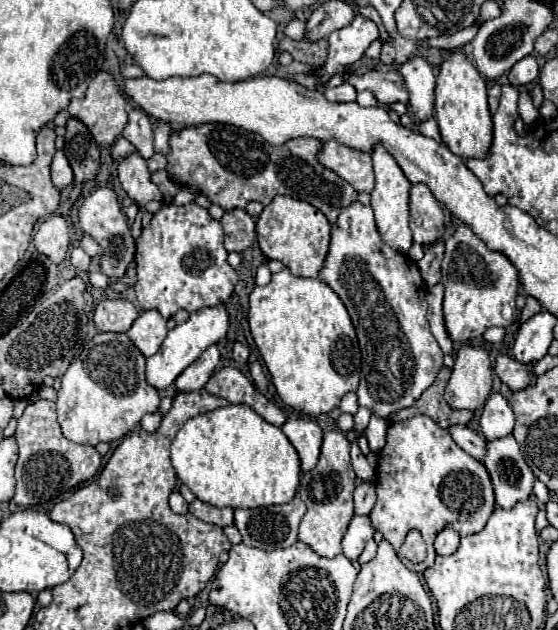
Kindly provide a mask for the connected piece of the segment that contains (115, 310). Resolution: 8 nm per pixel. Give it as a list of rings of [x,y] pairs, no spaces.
[[[126,298],[104,300],[94,310],[94,324],[100,332],[126,332],[138,314],[136,306]]]

